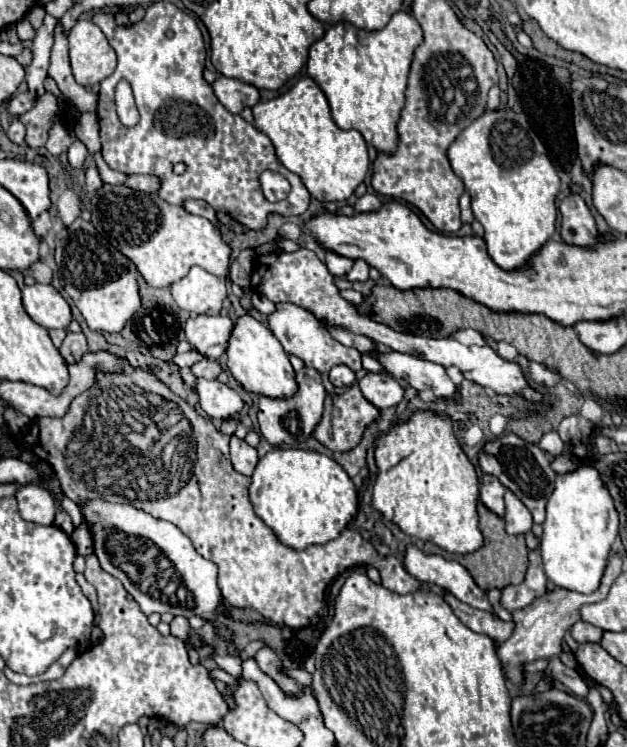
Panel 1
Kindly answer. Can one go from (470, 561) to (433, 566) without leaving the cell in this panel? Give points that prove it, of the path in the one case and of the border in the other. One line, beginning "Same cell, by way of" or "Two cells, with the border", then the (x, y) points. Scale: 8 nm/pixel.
Two cells, with the border (422, 549), (426, 555), (439, 555), (447, 560), (458, 561), (470, 572), (476, 585), (482, 591), (487, 592)

